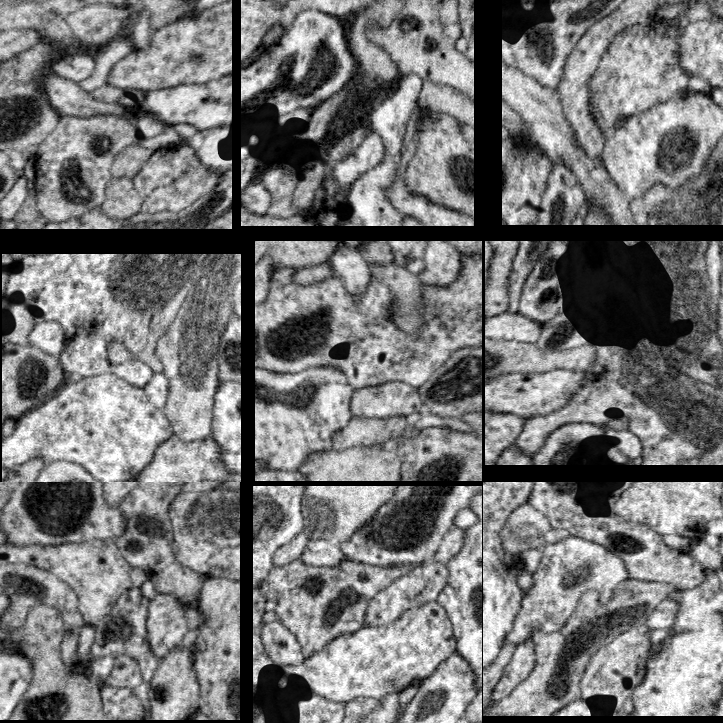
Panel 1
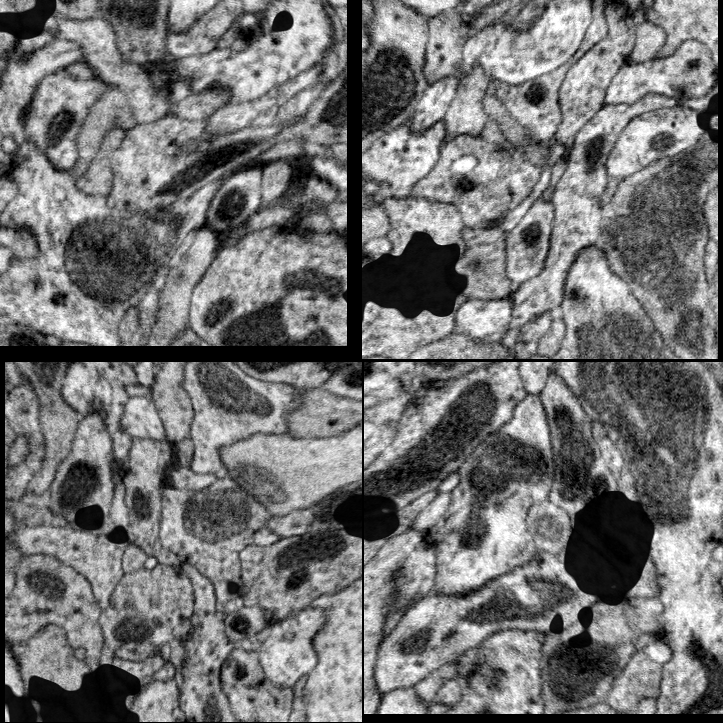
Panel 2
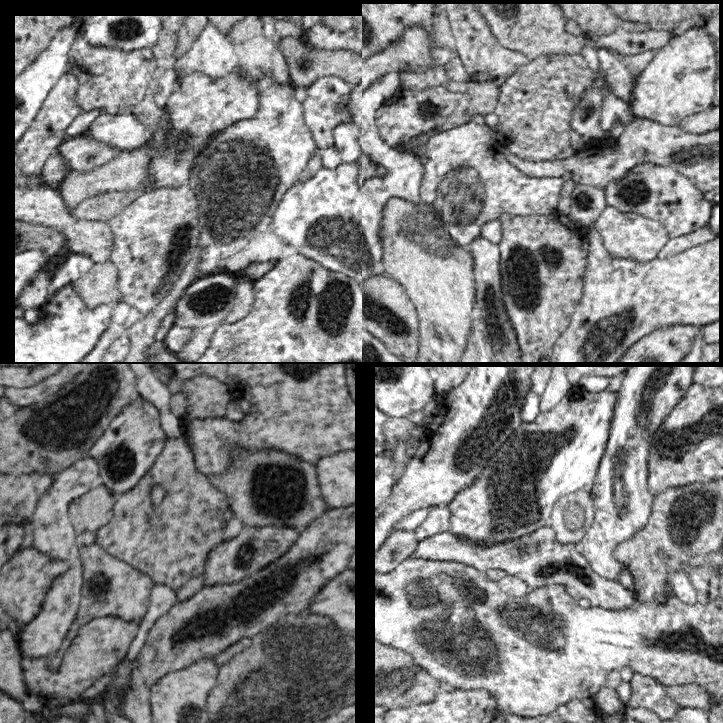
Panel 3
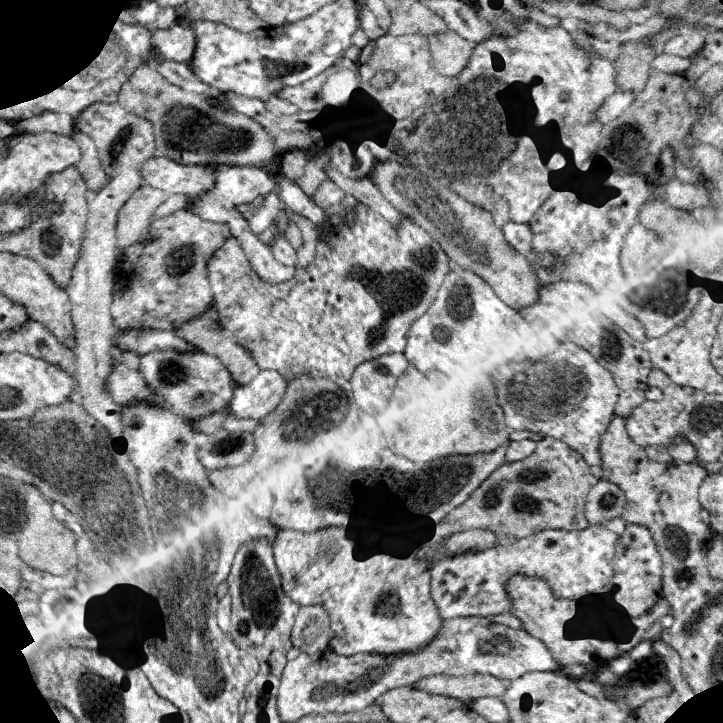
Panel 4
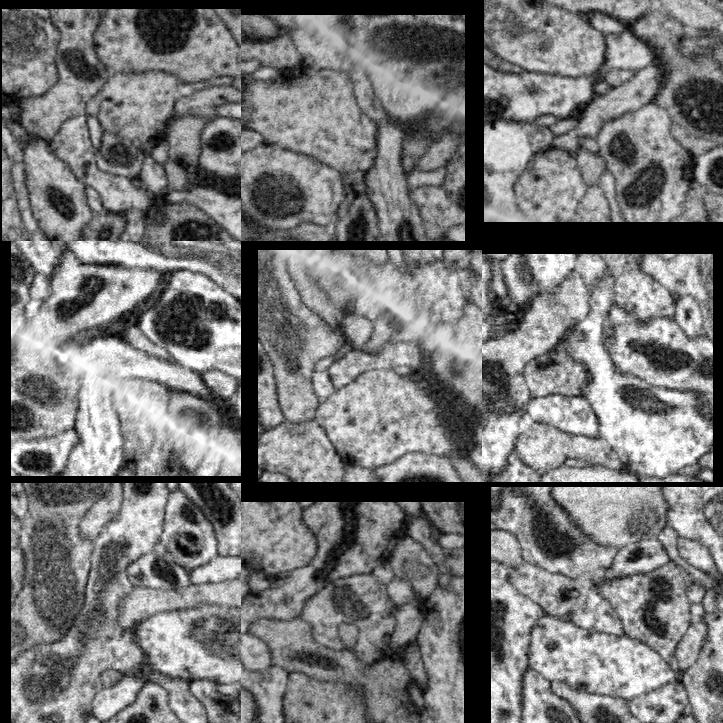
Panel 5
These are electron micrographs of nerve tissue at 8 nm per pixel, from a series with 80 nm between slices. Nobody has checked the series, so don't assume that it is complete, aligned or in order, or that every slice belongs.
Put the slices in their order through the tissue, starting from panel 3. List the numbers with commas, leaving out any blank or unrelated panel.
3, 2, 4, 1, 5

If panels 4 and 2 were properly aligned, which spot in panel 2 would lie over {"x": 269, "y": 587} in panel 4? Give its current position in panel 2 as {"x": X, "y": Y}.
{"x": 560, "y": 462}

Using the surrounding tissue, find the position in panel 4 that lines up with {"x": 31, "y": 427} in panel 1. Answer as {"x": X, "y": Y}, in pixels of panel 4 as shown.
{"x": 649, "y": 191}

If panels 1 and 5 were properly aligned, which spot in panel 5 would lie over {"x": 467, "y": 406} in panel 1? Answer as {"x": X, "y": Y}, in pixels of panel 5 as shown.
{"x": 482, "y": 412}

